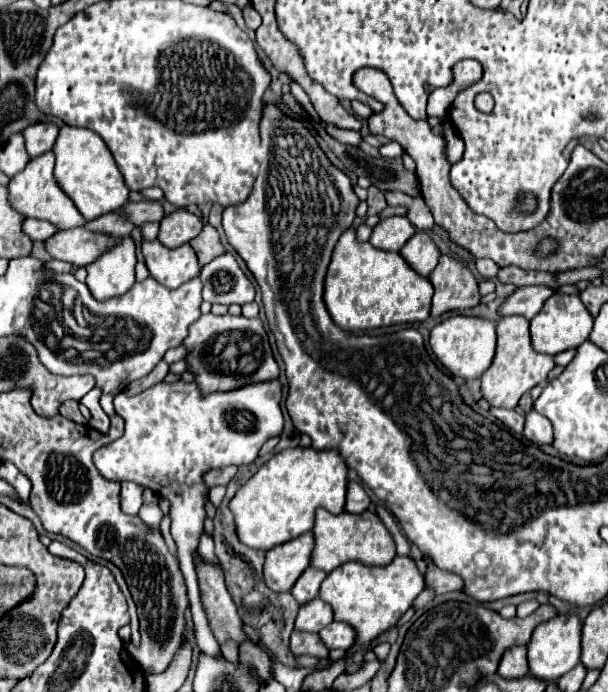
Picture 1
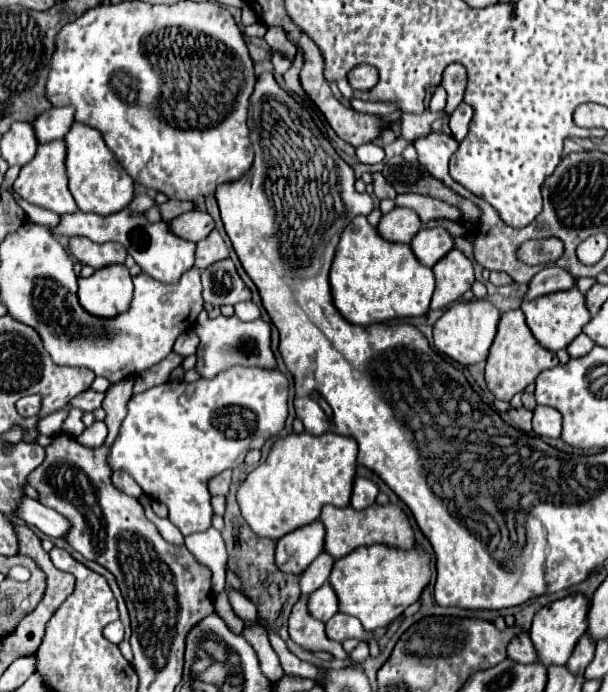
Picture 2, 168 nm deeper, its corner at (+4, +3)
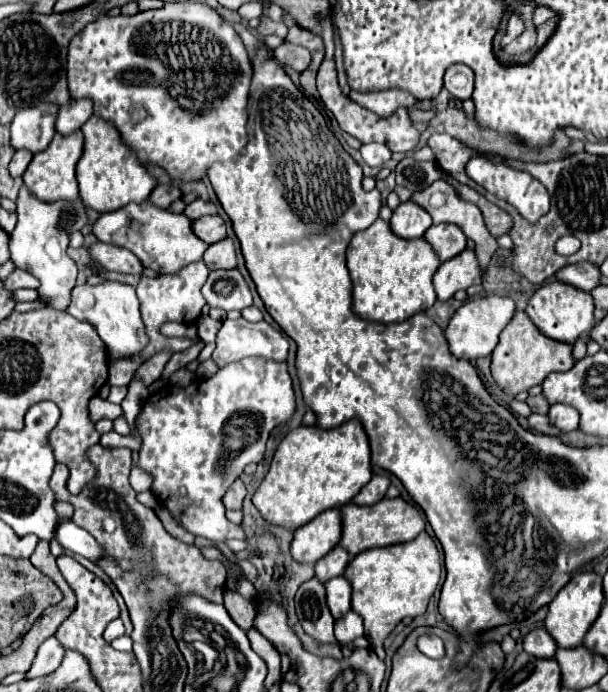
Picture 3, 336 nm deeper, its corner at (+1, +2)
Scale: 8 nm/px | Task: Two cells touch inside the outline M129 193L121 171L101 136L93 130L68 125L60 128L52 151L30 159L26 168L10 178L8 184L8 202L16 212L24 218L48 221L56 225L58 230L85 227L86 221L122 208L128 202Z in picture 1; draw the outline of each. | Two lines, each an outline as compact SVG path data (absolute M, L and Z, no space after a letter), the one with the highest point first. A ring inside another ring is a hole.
M64 125L59 130L52 148L55 155L54 177L86 221L92 221L128 202L130 190L127 188L121 171L99 134L82 127Z
M49 151L37 158L30 159L26 168L13 178L8 184L8 202L24 218L45 220L56 225L58 230L69 230L70 228L85 227L86 220L73 201L67 197L65 192L55 181L54 177L55 155Z

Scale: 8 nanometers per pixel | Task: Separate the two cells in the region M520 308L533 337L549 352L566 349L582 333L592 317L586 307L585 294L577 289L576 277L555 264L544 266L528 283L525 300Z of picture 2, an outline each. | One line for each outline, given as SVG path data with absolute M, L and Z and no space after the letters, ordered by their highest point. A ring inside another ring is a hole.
M555 264L546 265L528 283L525 300L532 301L542 295L574 289L575 286L576 277L573 277L569 270L557 267Z
M577 286L571 290L557 291L553 294L536 297L532 301L523 300L520 308L525 314L528 328L533 337L542 347L549 349L549 352L566 349L582 333L592 317L586 307L585 294L578 291Z

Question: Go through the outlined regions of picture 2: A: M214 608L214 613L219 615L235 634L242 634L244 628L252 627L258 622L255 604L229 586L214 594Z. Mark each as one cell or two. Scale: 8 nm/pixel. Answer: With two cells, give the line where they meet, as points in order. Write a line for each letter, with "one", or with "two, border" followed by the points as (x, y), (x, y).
A: two, border (225, 588), (230, 606), (242, 621), (244, 627)

